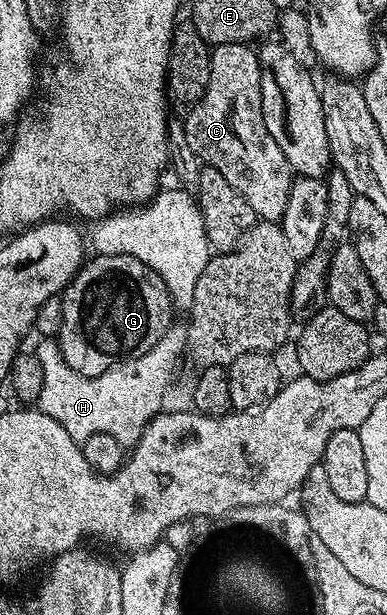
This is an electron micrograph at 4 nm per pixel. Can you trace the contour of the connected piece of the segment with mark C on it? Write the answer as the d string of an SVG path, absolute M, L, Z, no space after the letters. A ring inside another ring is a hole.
M232 42L212 47L211 80L207 92L192 107L193 110L183 118L185 139L191 152L206 166L213 166L227 179L227 184L251 204L254 215L262 222L280 223L283 212L287 210L287 196L295 177L293 169L287 164L287 156L279 152L279 144L267 132L263 124L261 111L261 65L257 51L252 45L243 42Z

